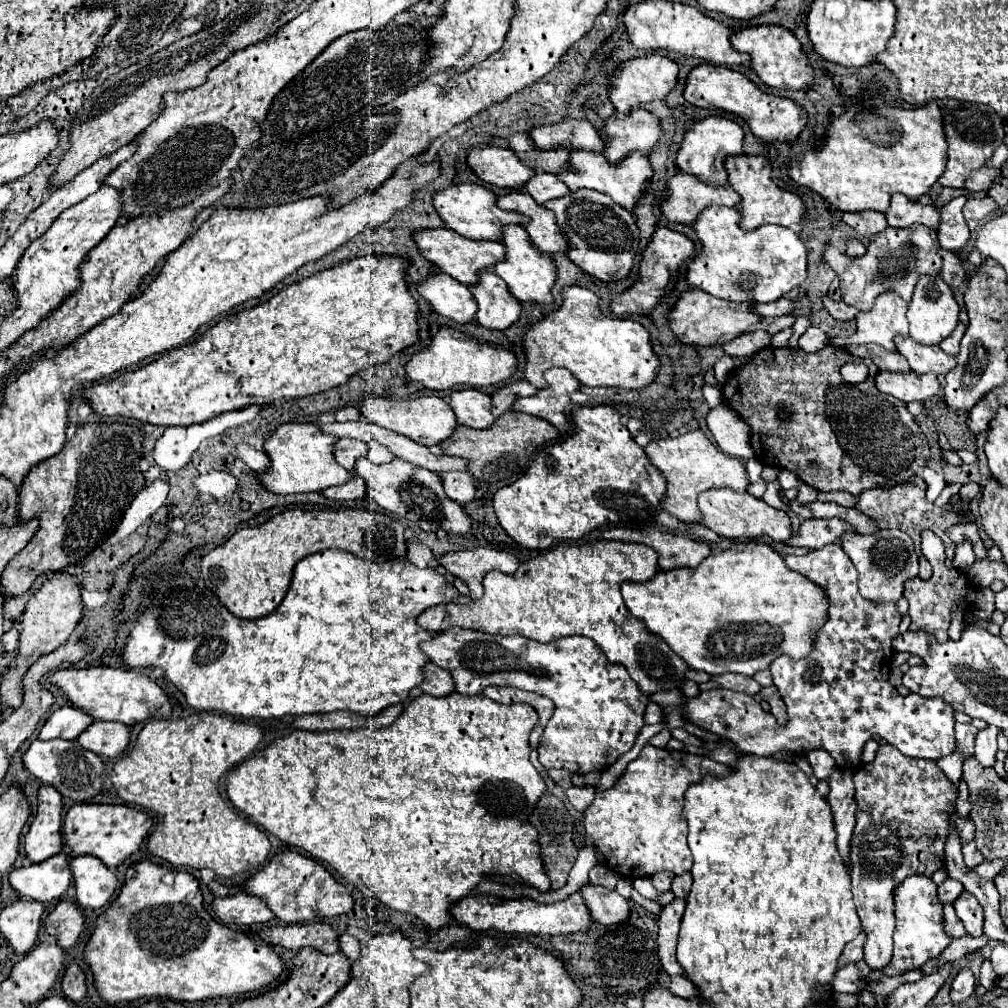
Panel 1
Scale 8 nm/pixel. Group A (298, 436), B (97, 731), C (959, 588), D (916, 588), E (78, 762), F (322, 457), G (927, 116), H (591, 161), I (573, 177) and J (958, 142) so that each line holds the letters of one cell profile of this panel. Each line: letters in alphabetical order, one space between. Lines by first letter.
A F
B
C D
E
G
H I
J

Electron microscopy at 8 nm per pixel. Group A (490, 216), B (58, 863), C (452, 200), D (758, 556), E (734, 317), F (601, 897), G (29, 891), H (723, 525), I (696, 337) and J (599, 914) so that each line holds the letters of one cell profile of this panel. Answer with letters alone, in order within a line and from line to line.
A C
B G
D
E I
F J
H

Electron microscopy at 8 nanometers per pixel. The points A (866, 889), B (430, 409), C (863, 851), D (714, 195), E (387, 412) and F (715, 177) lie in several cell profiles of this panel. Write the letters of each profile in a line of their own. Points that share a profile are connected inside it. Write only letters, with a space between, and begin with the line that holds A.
A C
B E
D
F

